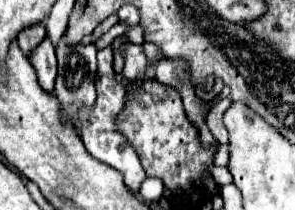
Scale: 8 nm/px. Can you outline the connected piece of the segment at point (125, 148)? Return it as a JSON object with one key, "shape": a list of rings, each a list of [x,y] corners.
{"shape":[[[107,46],[103,50],[97,52],[97,102],[93,106],[93,110],[89,110],[89,114],[85,114],[85,118],[81,118],[81,140],[85,144],[85,148],[101,162],[109,164],[111,168],[119,170],[123,174],[125,186],[131,192],[139,190],[139,184],[145,178],[145,170],[139,164],[139,158],[135,154],[135,150],[131,148],[131,144],[115,130],[115,116],[117,110],[121,110],[121,106],[125,106],[125,86],[115,78],[113,72],[113,48]]]}

